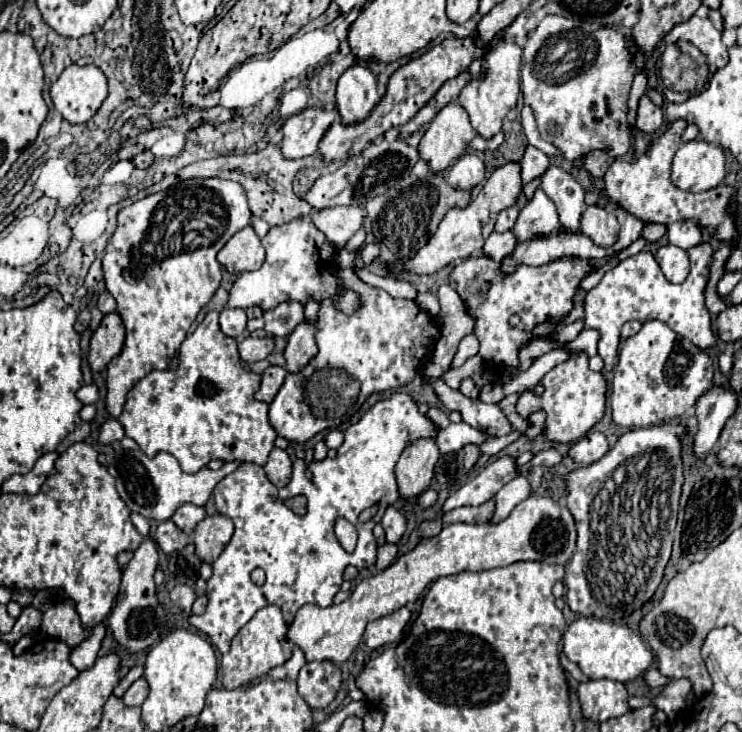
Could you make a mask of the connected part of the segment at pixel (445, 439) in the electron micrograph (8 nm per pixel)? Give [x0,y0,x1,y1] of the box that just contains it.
[437,421,489,453]

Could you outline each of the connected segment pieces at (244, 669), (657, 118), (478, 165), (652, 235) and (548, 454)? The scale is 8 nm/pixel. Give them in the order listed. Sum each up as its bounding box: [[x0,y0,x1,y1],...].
[[221,605,293,689],[637,95,663,133],[447,153,485,191],[643,223,667,243],[529,448,562,467]]

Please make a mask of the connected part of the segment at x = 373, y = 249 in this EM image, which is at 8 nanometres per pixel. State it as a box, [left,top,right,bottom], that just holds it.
[361,243,379,265]

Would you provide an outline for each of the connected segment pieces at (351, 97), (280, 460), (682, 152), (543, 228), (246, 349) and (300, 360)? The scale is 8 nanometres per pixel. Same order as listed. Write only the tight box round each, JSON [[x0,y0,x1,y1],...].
[[337,65,379,125],[263,447,291,487],[671,141,725,191],[513,189,559,243],[239,337,275,363],[285,321,317,373]]

